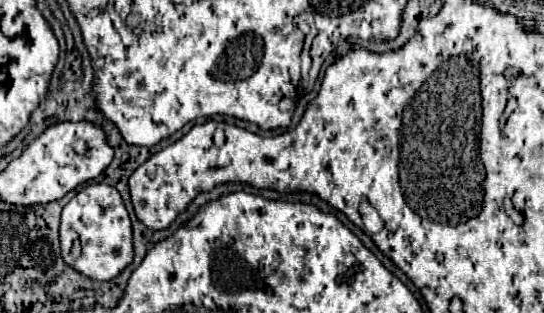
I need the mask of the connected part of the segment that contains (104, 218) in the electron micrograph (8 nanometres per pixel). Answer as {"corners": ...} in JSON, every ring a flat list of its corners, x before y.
{"corners":[[104,183,86,185,62,211,60,249,64,263,92,281,112,281,134,259,132,223,120,193]]}

